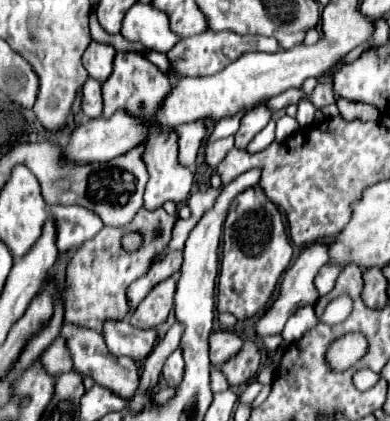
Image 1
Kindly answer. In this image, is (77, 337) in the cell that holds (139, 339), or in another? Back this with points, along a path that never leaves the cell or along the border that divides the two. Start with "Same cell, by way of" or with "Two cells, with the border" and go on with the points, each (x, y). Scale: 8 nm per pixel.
Two cells, with the border (102, 334), (103, 338), (105, 339), (105, 344), (107, 345), (107, 348), (115, 356), (128, 356), (129, 358), (132, 358), (134, 361), (138, 363)

